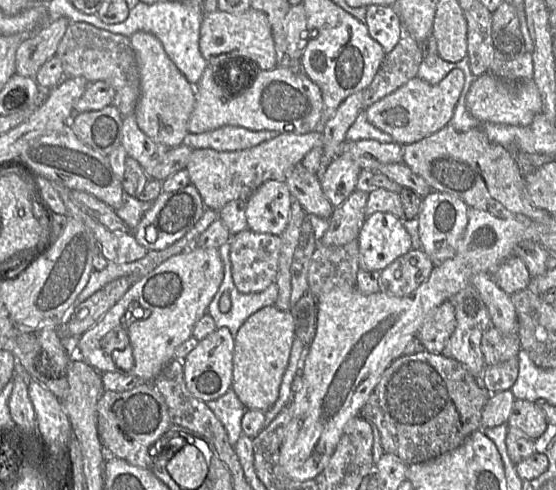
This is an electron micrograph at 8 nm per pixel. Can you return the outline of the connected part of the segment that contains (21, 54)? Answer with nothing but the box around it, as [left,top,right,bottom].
[16,17,70,77]

